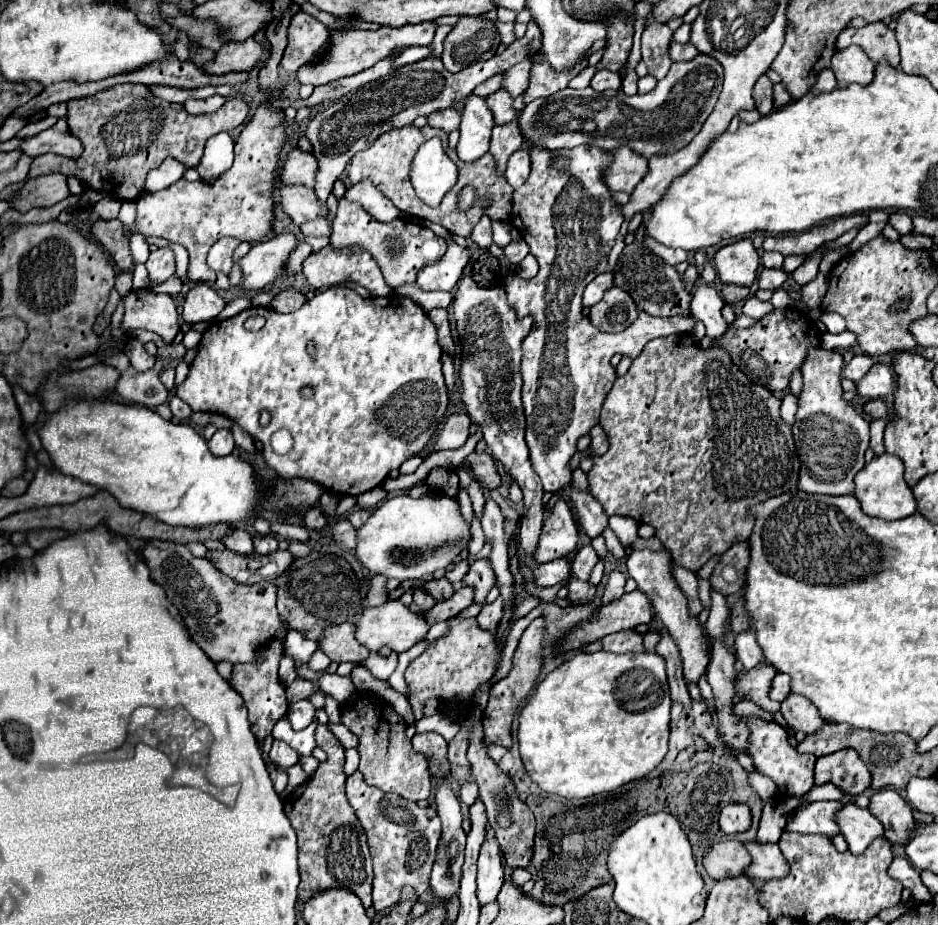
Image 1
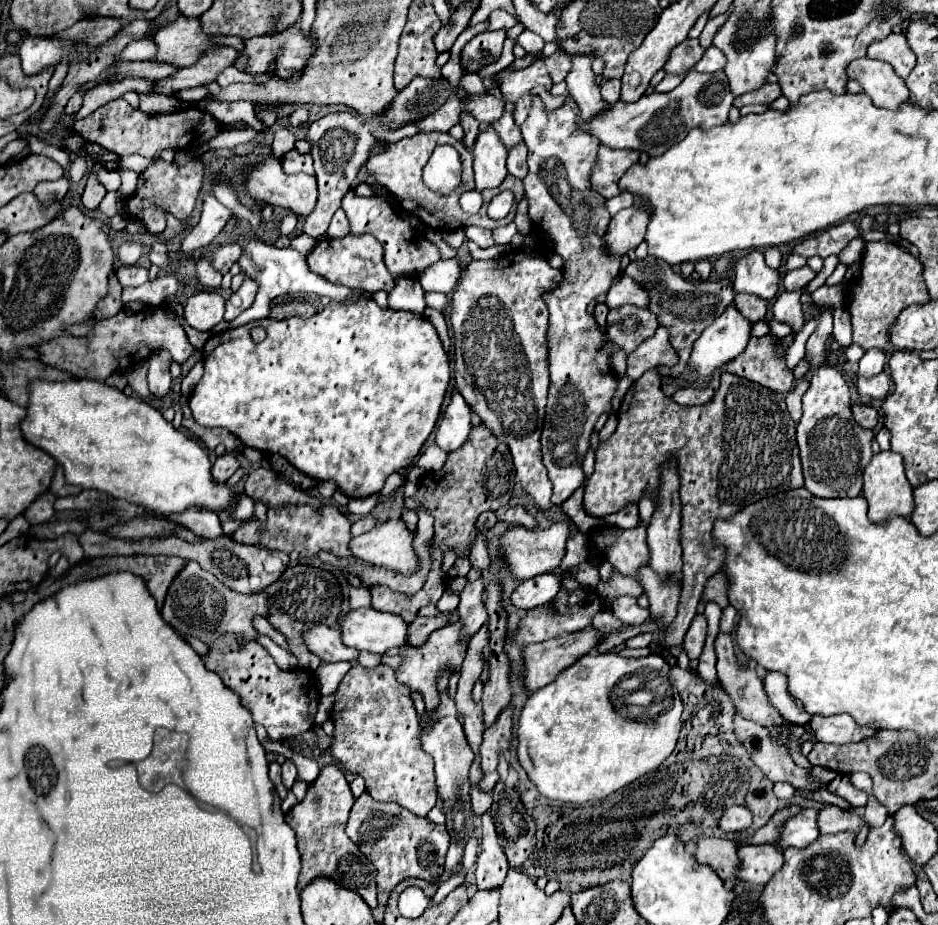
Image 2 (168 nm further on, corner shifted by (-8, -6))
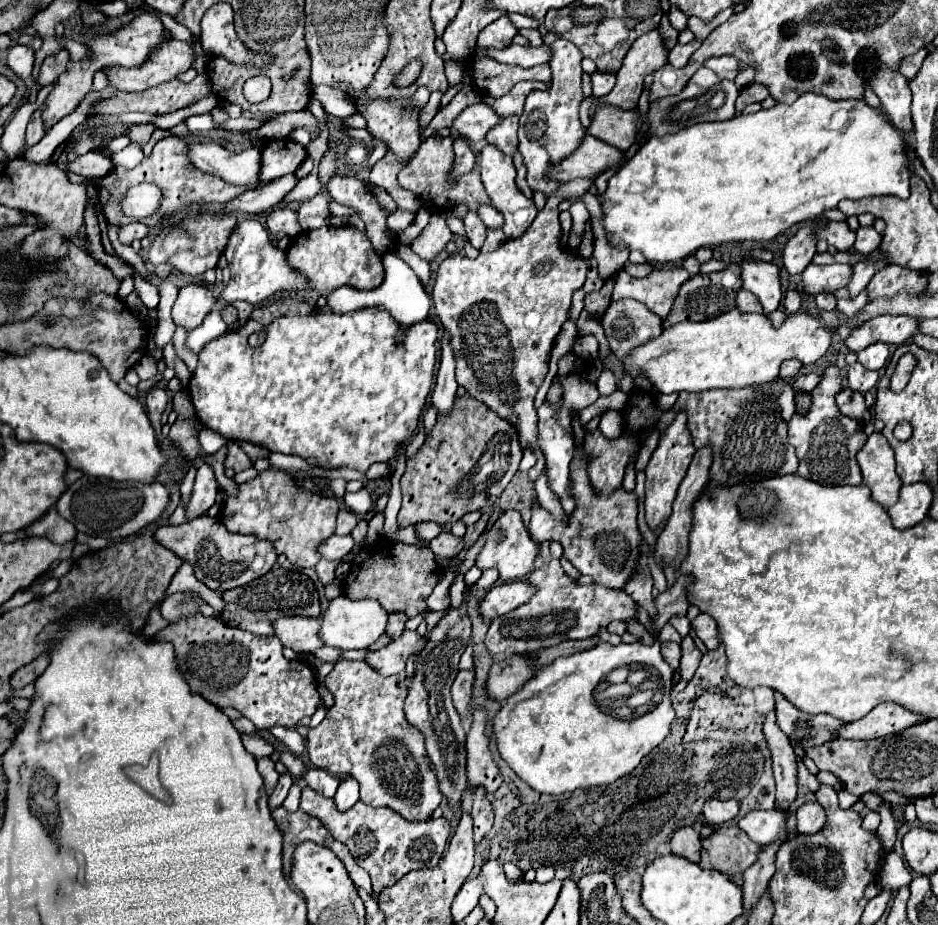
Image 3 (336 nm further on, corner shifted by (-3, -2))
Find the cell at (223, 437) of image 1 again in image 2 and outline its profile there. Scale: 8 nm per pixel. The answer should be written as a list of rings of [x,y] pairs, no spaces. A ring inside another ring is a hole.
[[[223,454],[223,456],[219,456],[217,460],[215,460],[215,464],[213,464],[213,474],[215,474],[215,480],[229,480],[231,478],[231,474],[235,472],[239,468],[239,460],[233,456],[233,454]]]

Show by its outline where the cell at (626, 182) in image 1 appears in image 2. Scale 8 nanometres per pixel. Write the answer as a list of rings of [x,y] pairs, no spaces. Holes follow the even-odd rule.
[[[607,146],[599,148],[599,164],[595,166],[595,174],[591,174],[593,188],[603,198],[619,196],[623,190],[619,188],[621,176],[639,162],[639,152],[635,150],[611,150]]]

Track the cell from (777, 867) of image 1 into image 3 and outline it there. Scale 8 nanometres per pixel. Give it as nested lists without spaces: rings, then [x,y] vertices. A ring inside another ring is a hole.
[[[722,824],[716,826],[708,838],[702,838],[702,860],[698,866],[736,876],[754,864],[758,852],[760,846],[754,844],[736,824]]]

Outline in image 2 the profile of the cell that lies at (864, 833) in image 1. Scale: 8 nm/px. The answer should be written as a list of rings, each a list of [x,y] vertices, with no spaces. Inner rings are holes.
[[[827,806],[819,810],[819,830],[821,834],[839,834],[839,832],[851,832],[859,834],[865,826],[865,820],[855,814],[855,810],[841,810],[837,806]]]

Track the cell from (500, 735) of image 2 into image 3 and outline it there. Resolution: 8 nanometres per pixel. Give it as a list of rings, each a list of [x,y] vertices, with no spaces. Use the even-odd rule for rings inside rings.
[[[472,792],[472,798],[474,798],[474,808],[472,808],[474,840],[476,844],[480,844],[484,834],[492,828],[492,808],[490,808],[490,798],[482,796],[482,792]]]

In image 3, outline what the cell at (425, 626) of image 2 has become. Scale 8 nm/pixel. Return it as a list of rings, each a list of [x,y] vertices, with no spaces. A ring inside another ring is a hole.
[[[392,612],[388,616],[388,626],[386,626],[386,634],[390,638],[396,638],[402,634],[404,630],[404,624],[406,624],[406,616],[402,616],[402,612]]]

